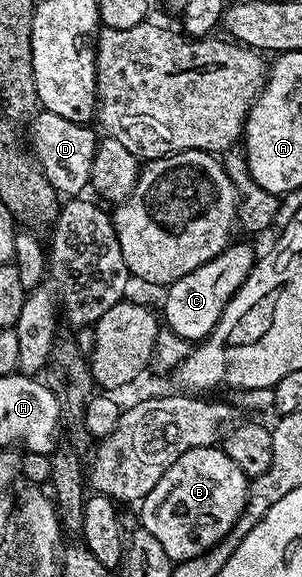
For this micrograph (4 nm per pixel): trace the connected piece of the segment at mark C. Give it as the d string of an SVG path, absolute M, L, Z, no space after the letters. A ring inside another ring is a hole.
M228 243L227 249L203 266L197 266L185 278L177 278L177 282L166 285L167 297L163 300L162 319L170 331L175 332L188 342L202 342L217 326L225 306L237 294L237 290L249 278L257 259L247 244Z

